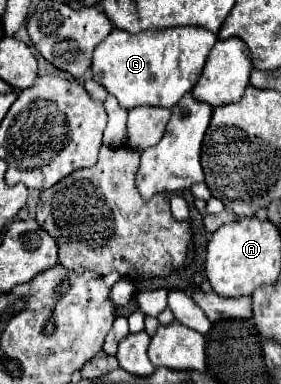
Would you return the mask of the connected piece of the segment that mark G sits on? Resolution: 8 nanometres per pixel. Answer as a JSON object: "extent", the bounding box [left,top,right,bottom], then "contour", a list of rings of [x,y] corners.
{"extent":[93,27,217,109],"contour":[[[171,27],[171,29],[153,29],[153,31],[141,31],[141,33],[127,33],[121,29],[113,29],[111,35],[101,41],[93,53],[93,77],[99,81],[121,107],[133,109],[133,107],[173,107],[179,103],[179,99],[193,89],[197,83],[203,65],[207,61],[209,51],[213,49],[217,41],[217,35],[213,35],[207,29],[201,27]]]}

